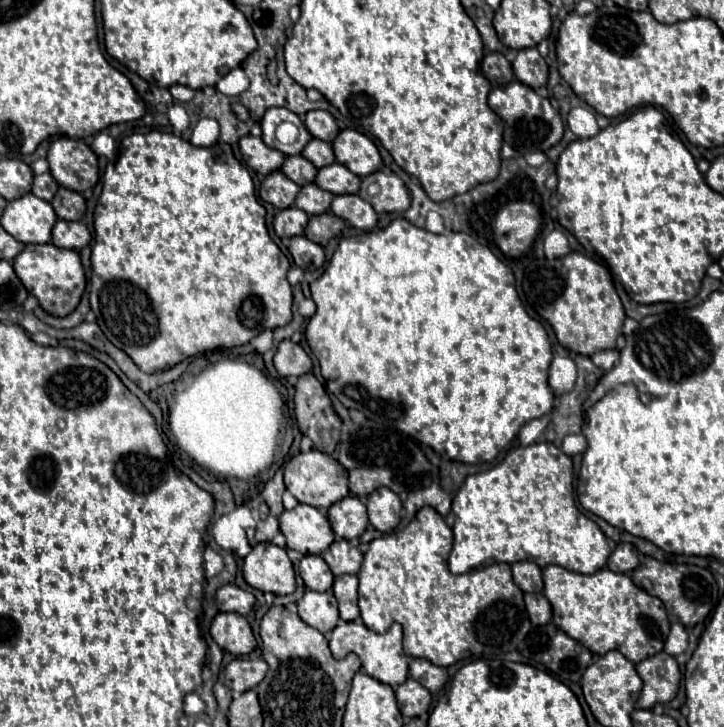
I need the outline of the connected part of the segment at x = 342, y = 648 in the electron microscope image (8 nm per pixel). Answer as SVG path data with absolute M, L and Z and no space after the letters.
M340 620L338 626L330 632L328 644L330 644L330 652L334 658L344 658L348 652L358 654L358 658L362 660L364 672L382 684L398 686L400 682L404 682L408 678L408 662L410 660L402 650L402 626L400 624L392 624L390 630L384 634L376 634L376 632L368 630L362 622Z

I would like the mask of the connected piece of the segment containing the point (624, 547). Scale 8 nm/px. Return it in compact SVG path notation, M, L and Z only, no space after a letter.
M618 544L616 550L610 554L606 566L608 566L612 572L628 574L628 572L632 572L638 564L640 564L638 550L636 550L632 544Z

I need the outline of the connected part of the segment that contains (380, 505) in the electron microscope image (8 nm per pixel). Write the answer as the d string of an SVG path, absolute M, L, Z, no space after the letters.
M388 488L374 490L368 496L366 508L368 508L370 524L376 530L380 530L380 532L392 532L398 526L402 502L398 506L398 496L392 490L388 490Z

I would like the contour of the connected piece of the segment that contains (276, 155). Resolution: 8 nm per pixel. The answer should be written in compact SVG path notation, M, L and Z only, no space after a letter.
M244 136L240 138L240 152L244 162L260 174L270 174L274 170L278 170L284 162L284 154L278 152L276 148L270 148L262 142L262 138L256 136Z

